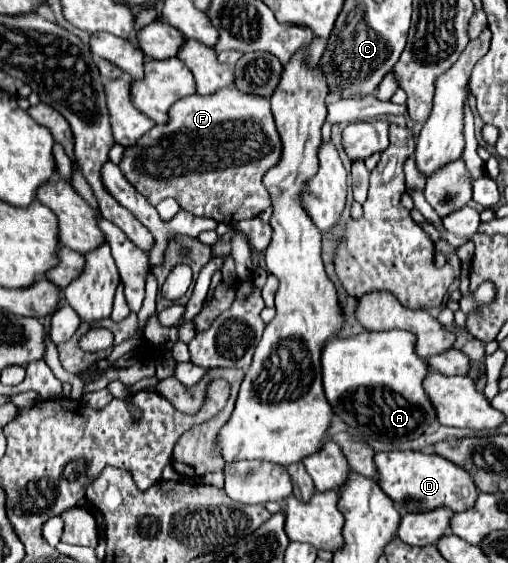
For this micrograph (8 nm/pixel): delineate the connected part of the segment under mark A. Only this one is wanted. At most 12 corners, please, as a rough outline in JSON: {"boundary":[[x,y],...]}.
{"boundary":[[409,331],[331,339],[333,413],[399,445],[437,423]]}

